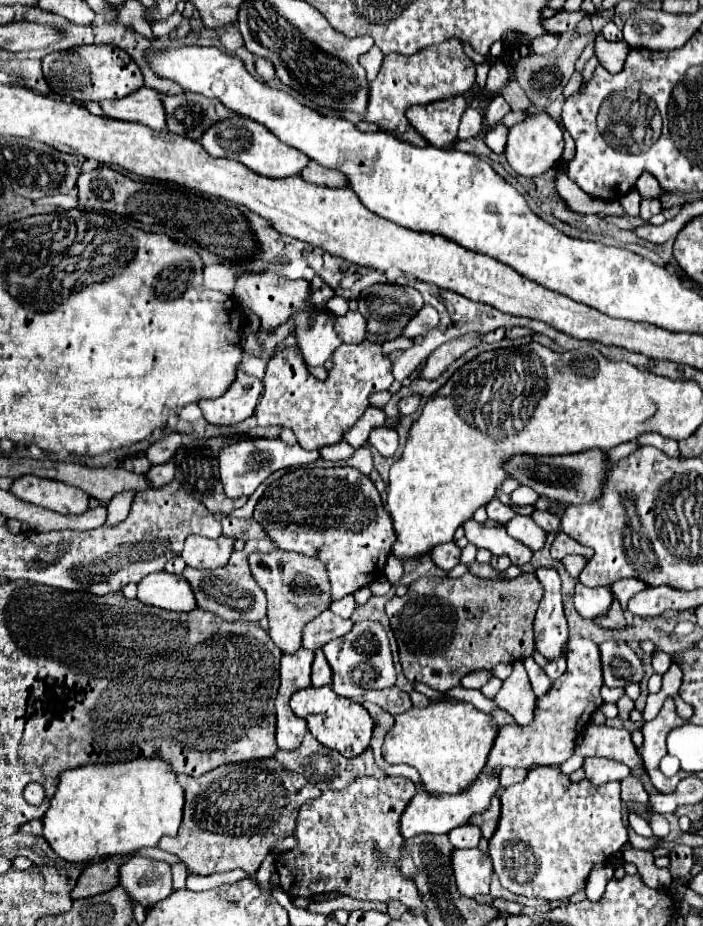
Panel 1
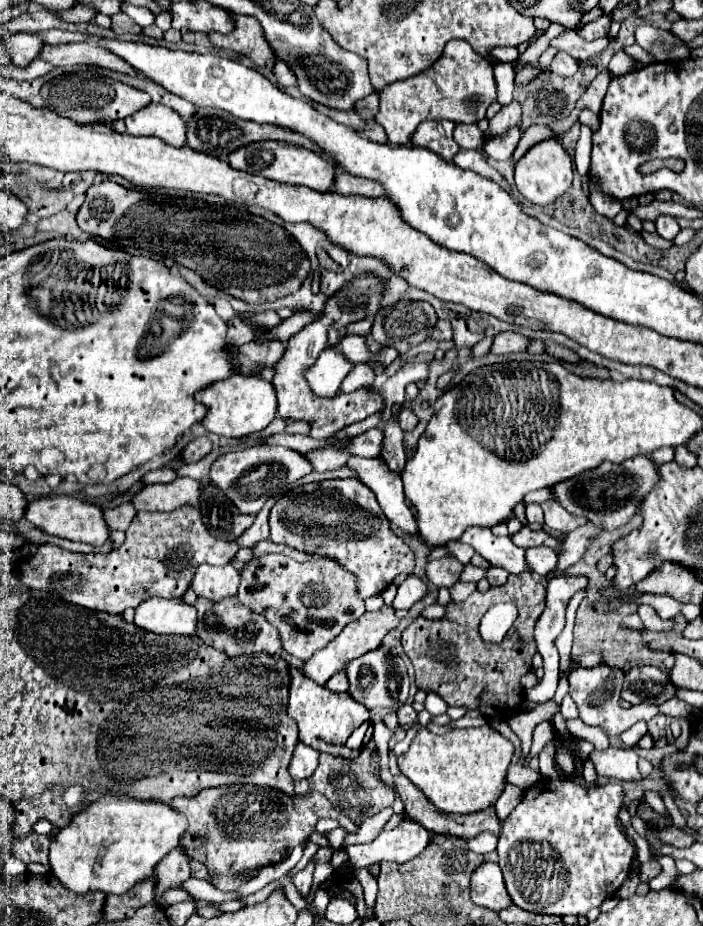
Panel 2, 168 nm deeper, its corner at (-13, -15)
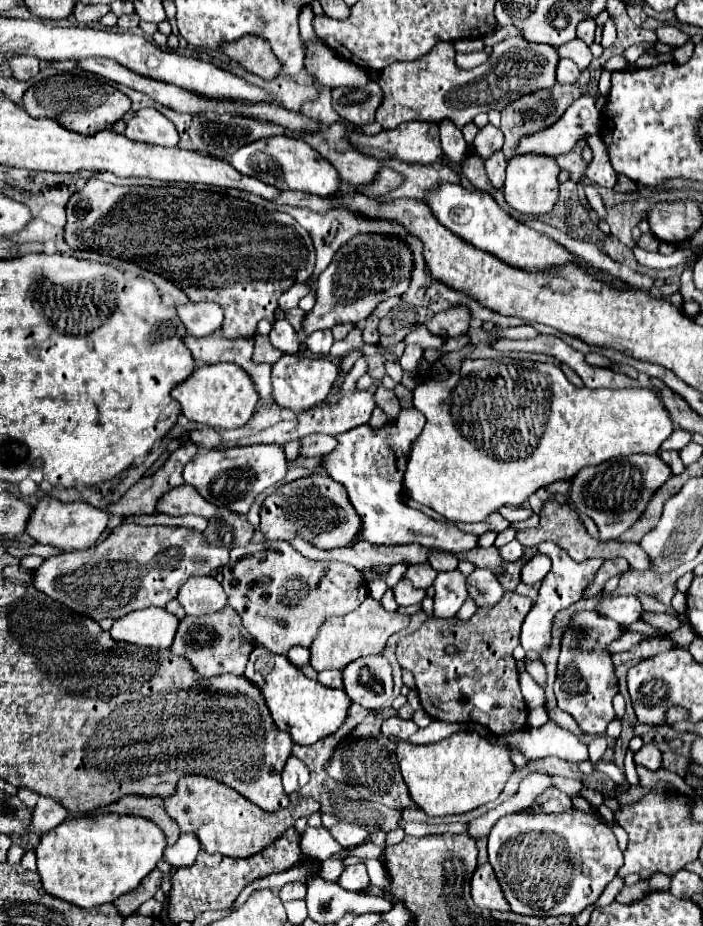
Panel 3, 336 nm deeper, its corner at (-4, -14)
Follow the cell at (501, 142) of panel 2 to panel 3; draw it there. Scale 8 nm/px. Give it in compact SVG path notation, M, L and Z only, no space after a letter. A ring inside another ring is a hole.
M495 151L495 155L491 155L491 159L487 159L485 169L487 169L487 175L495 187L503 187L505 167L507 167L507 159L505 159L503 151Z

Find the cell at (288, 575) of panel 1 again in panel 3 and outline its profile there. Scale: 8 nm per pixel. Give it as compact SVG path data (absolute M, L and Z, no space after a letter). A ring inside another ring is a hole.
M287 541L235 547L221 573L229 605L239 611L247 633L257 645L275 653L287 653L293 645L309 647L323 619L343 617L367 597L365 579L355 567L337 561L311 561L291 549Z

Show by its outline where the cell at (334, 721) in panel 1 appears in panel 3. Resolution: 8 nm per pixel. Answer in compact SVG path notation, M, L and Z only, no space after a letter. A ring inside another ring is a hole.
M255 647L249 655L245 677L261 689L275 725L289 733L297 745L313 745L333 735L347 721L351 707L349 695L343 689L323 687L321 683L307 679L285 655L271 653L265 647Z

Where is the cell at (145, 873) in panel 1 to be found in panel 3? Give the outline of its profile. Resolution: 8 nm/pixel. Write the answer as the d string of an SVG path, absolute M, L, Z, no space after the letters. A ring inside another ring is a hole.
M185 833L185 835L181 835L181 837L177 839L175 845L171 845L171 847L165 849L163 859L165 859L171 867L175 867L175 869L179 869L179 867L189 867L189 865L193 865L193 861L195 861L199 849L201 849L201 847L199 847L199 841L195 839L195 835Z

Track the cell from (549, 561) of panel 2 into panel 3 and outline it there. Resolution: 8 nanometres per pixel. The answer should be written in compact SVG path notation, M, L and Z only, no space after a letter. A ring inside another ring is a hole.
M535 555L533 559L529 559L523 569L521 569L521 581L523 583L539 583L551 569L551 559L547 555Z

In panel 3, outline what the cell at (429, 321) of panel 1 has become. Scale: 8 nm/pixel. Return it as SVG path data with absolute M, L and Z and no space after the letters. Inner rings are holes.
M453 307L443 313L437 313L431 317L431 321L425 323L425 327L439 337L459 337L469 327L469 311L465 307Z

